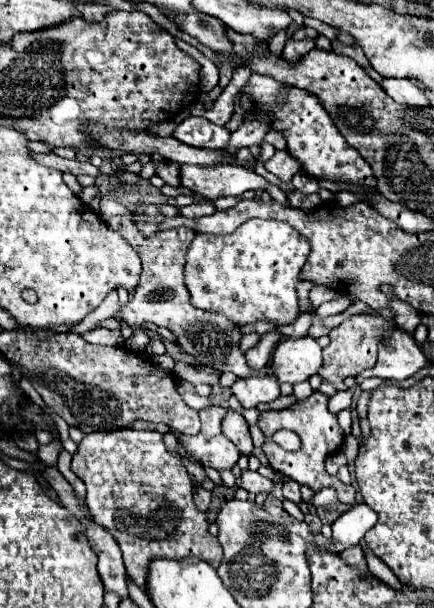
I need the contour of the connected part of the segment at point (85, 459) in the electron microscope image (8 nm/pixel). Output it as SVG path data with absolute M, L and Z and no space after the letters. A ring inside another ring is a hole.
M129 428L87 434L73 454L71 470L87 486L87 506L117 540L127 574L145 590L147 564L153 558L197 556L217 568L223 548L209 534L209 522L193 502L193 482L183 462L165 448L163 434L155 430L137 432Z

